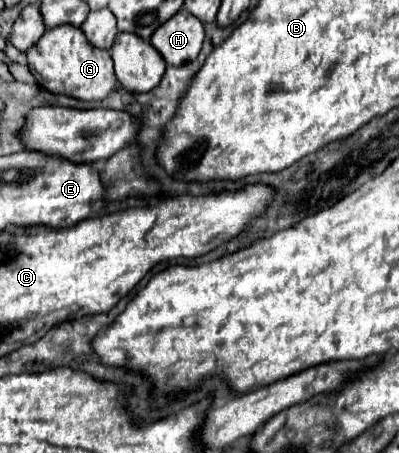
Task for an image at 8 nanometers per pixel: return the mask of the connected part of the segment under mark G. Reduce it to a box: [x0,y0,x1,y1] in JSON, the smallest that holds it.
[27,24,117,100]

